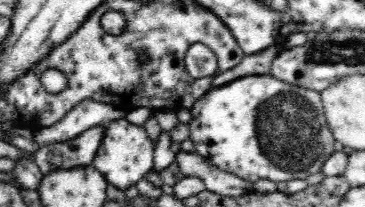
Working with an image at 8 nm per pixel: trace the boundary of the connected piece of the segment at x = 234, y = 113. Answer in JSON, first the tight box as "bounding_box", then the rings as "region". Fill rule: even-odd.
{"bounding_box":[189,75,336,184],"region":[[[270,75],[241,77],[229,84],[211,87],[191,105],[189,140],[195,145],[195,154],[211,166],[251,183],[269,179],[276,184],[289,179],[305,179],[319,172],[325,159],[334,153],[336,140],[325,125],[325,112],[319,92],[286,83]]]}

